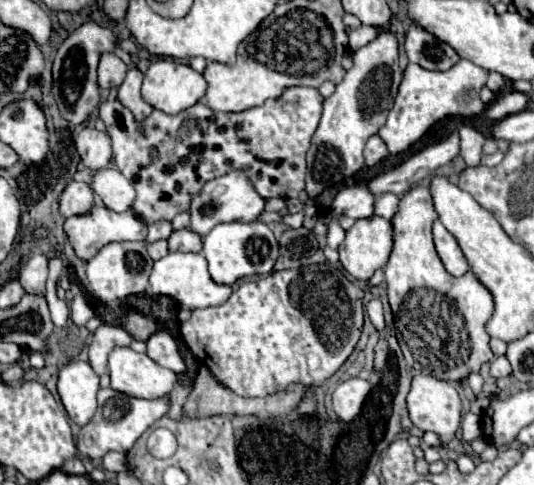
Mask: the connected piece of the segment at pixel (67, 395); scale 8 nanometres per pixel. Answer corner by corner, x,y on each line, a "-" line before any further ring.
80,359
70,361
58,375
58,395
76,425
86,425
96,411
98,375

